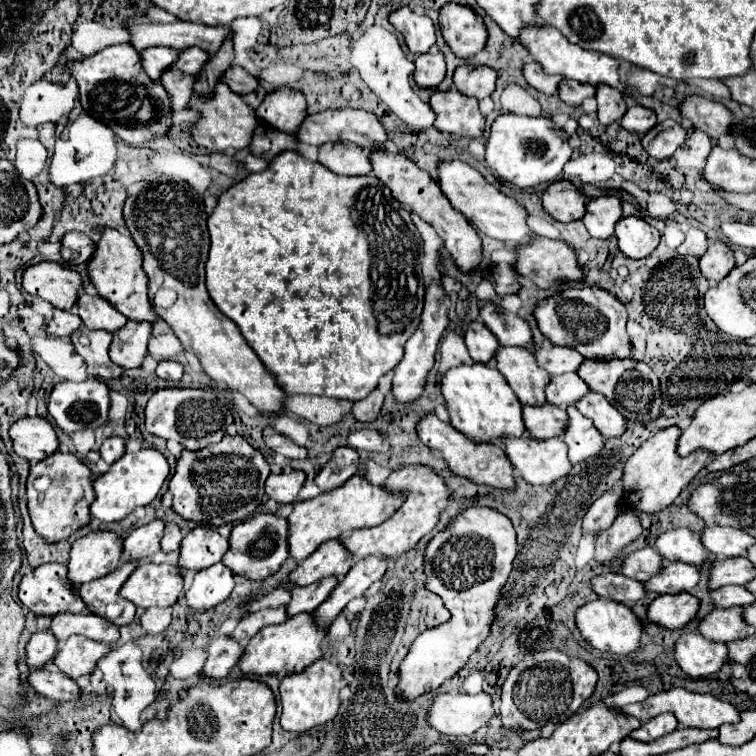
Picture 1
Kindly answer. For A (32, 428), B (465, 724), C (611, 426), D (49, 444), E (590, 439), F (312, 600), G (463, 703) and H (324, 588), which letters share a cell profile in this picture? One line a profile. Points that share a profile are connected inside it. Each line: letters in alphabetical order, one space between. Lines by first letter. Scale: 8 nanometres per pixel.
A D
B G
C
E
F H

